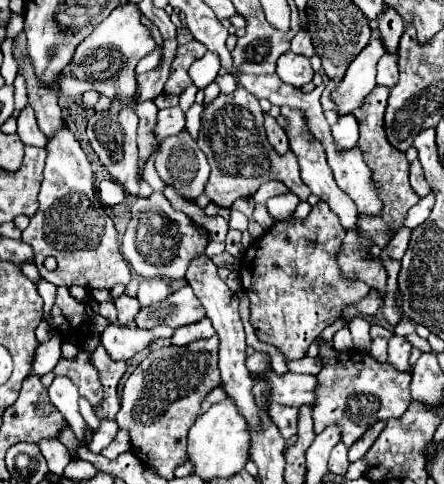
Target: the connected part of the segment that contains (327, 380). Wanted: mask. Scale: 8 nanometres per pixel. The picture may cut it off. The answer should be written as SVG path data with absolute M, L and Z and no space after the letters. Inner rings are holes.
M317 339L319 343L319 359L323 361L323 369L317 373L317 393L313 403L313 421L315 421L315 433L321 433L329 425L341 427L341 441L351 447L371 425L377 421L387 421L393 417L401 417L405 409L409 407L409 383L411 373L401 373L399 369L393 369L389 363L375 361L369 353L363 351L337 351L331 343L325 339Z

